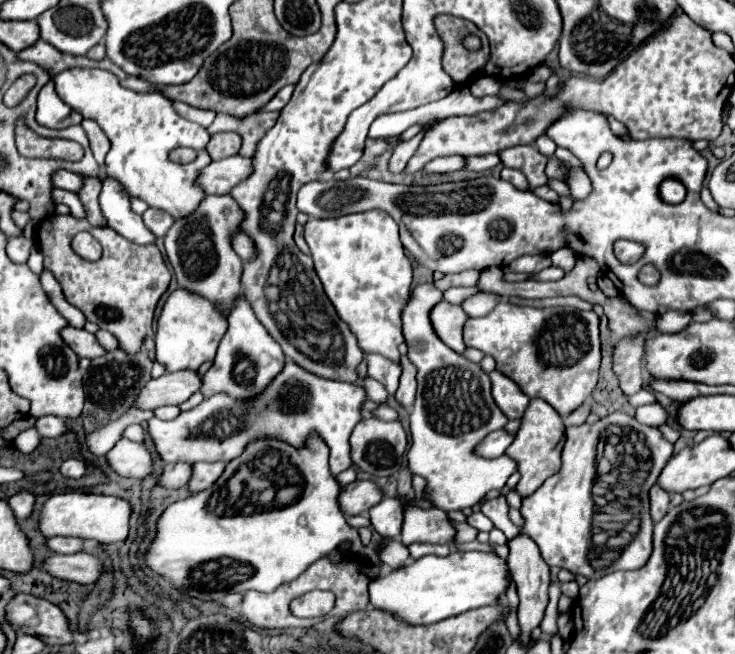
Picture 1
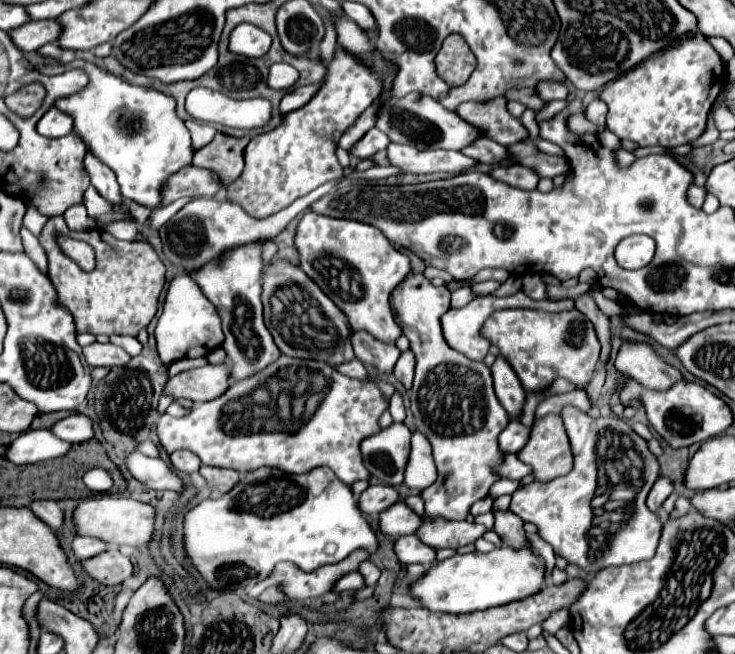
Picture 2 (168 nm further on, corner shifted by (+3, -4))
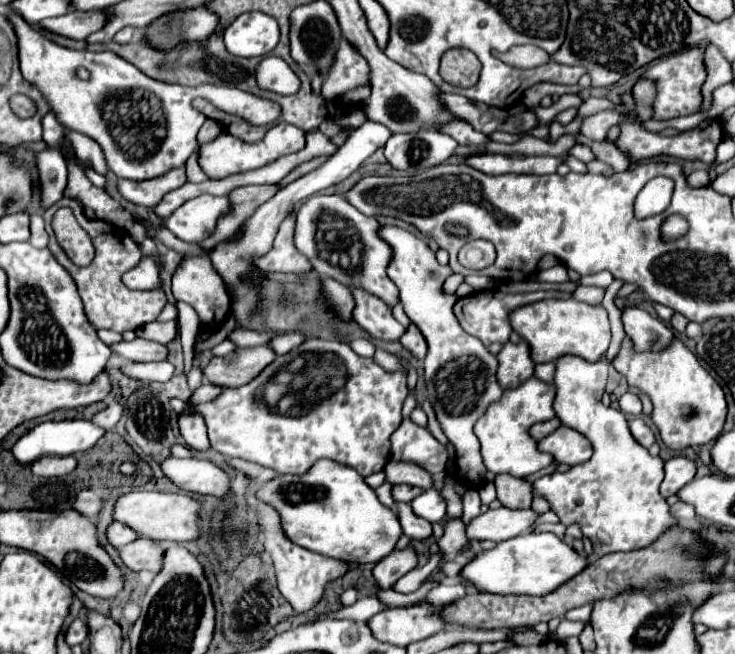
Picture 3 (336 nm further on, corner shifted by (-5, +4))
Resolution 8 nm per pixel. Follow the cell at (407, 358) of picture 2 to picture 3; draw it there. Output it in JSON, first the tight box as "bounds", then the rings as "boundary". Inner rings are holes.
{"bounds":[401,322,427,360],"boundary":[[[411,322],[409,328],[405,330],[405,334],[401,336],[401,344],[403,344],[407,350],[411,350],[411,354],[417,356],[419,360],[423,360],[425,354],[427,354],[425,336],[419,332],[419,328],[417,328],[413,322]]]}

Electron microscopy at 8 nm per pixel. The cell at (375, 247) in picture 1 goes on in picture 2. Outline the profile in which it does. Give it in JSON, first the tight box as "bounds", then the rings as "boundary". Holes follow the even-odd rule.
{"bounds":[295,212,411,344],"boundary":[[[305,212],[297,226],[295,248],[299,250],[301,270],[305,270],[337,304],[337,308],[345,312],[353,330],[365,330],[385,344],[397,342],[403,332],[393,318],[389,294],[397,284],[401,284],[401,280],[405,280],[405,276],[409,276],[411,262],[387,240],[379,228],[357,220],[339,220]],[[323,256],[339,258],[339,262],[315,262]]]}

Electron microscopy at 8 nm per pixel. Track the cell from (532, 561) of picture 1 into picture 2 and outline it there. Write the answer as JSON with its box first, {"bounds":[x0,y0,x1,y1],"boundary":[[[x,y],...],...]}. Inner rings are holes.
{"bounds":[495,512,531,550],"boundary":[[[495,512],[495,532],[501,536],[503,544],[513,550],[531,548],[523,530],[523,520],[513,512]]]}

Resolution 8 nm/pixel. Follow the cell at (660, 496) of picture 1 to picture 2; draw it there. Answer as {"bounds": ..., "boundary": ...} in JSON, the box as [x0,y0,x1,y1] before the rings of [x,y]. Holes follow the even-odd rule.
{"bounds":[647,476,673,512],"boundary":[[[659,476],[659,480],[653,484],[653,488],[651,488],[649,496],[647,496],[647,506],[649,506],[649,510],[651,510],[651,512],[657,512],[671,492],[673,492],[673,484],[671,484],[667,478]]]}

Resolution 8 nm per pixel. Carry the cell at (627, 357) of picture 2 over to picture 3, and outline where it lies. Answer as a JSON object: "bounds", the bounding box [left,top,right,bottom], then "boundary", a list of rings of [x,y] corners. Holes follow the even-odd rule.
{"bounds":[621,306,673,352],"boundary":[[[631,306],[623,308],[621,322],[639,352],[661,350],[673,338],[673,332],[669,330],[669,326],[663,320],[651,316],[649,312],[645,312],[641,308],[631,308]]]}

